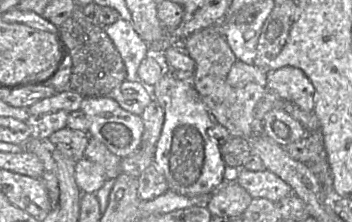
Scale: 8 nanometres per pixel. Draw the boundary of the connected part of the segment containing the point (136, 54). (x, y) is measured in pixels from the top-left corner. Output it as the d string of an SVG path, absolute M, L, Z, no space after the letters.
M122 18L101 28L121 55L126 68L126 81L140 83L137 70L145 57L150 55L150 46L141 39L132 24Z

